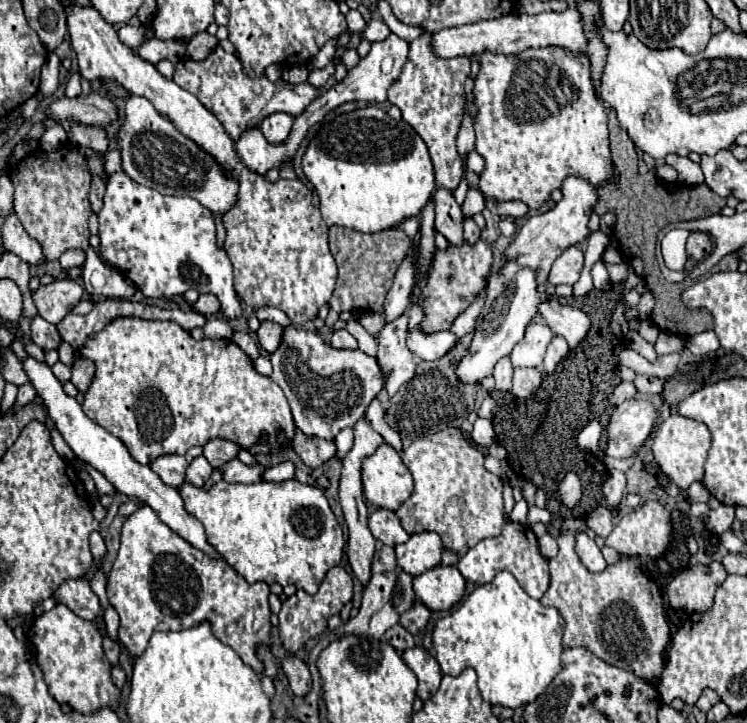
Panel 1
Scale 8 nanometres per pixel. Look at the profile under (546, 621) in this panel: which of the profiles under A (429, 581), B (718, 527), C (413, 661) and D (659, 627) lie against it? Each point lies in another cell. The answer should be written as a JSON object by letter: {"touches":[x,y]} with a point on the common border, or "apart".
{"A":{"touches":[457,604]},"B":"apart","C":{"touches":[436,662]},"D":{"touches":[560,616]}}

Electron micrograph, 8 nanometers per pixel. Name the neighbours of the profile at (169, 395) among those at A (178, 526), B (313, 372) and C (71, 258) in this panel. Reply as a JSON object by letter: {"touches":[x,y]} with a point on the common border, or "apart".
{"A":{"touches":[113,435]},"B":{"touches":[286,399]},"C":"apart"}

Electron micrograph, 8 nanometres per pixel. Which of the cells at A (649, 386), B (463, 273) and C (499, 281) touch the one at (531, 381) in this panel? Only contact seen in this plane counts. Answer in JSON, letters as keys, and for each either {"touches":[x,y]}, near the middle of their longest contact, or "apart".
{"A":"apart","B":"apart","C":"apart"}

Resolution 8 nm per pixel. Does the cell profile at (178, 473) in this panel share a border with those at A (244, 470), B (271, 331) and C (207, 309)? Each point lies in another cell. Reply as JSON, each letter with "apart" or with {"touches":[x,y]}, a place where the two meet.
{"A":"apart","B":"apart","C":"apart"}

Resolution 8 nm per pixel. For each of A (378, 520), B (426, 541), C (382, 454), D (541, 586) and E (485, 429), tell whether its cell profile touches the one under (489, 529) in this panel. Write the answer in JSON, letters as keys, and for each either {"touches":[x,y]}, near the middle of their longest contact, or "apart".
{"A":{"touches":[401,524]},"B":{"touches":[431,531]},"C":{"touches":[411,477]},"D":{"touches":[484,538]},"E":{"touches":[474,443]}}

